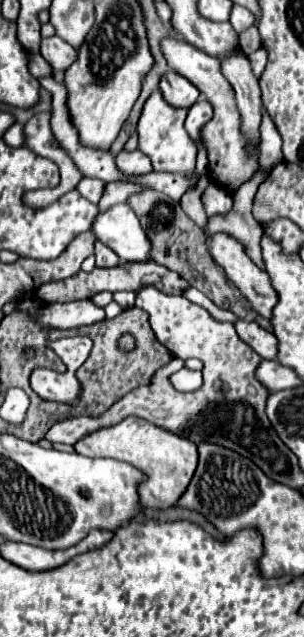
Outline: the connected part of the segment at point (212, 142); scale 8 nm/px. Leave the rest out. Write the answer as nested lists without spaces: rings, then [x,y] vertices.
[[[167,35],[161,41],[161,51],[163,51],[169,67],[173,71],[177,71],[179,75],[187,77],[207,97],[207,101],[213,105],[215,117],[205,125],[205,129],[201,129],[201,139],[203,139],[207,153],[209,153],[211,177],[219,185],[223,185],[229,193],[233,193],[237,189],[237,185],[245,183],[257,171],[257,155],[249,157],[247,151],[245,151],[245,137],[241,137],[241,131],[239,131],[241,121],[239,121],[237,105],[233,101],[233,89],[229,89],[229,81],[225,81],[219,61],[209,57],[207,53],[199,53],[189,43],[175,39],[171,35]]]

